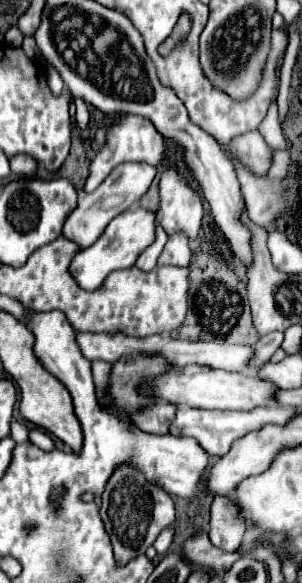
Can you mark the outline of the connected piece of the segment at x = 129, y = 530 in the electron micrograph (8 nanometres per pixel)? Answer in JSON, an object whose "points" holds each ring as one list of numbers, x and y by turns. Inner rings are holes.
{"points":[[117,466,111,474,103,494,101,494,101,520,111,536,117,562,129,562,131,558,145,554,145,550,155,542,159,532,175,522,175,510,171,496,159,486,151,484,141,470,135,466]]}

